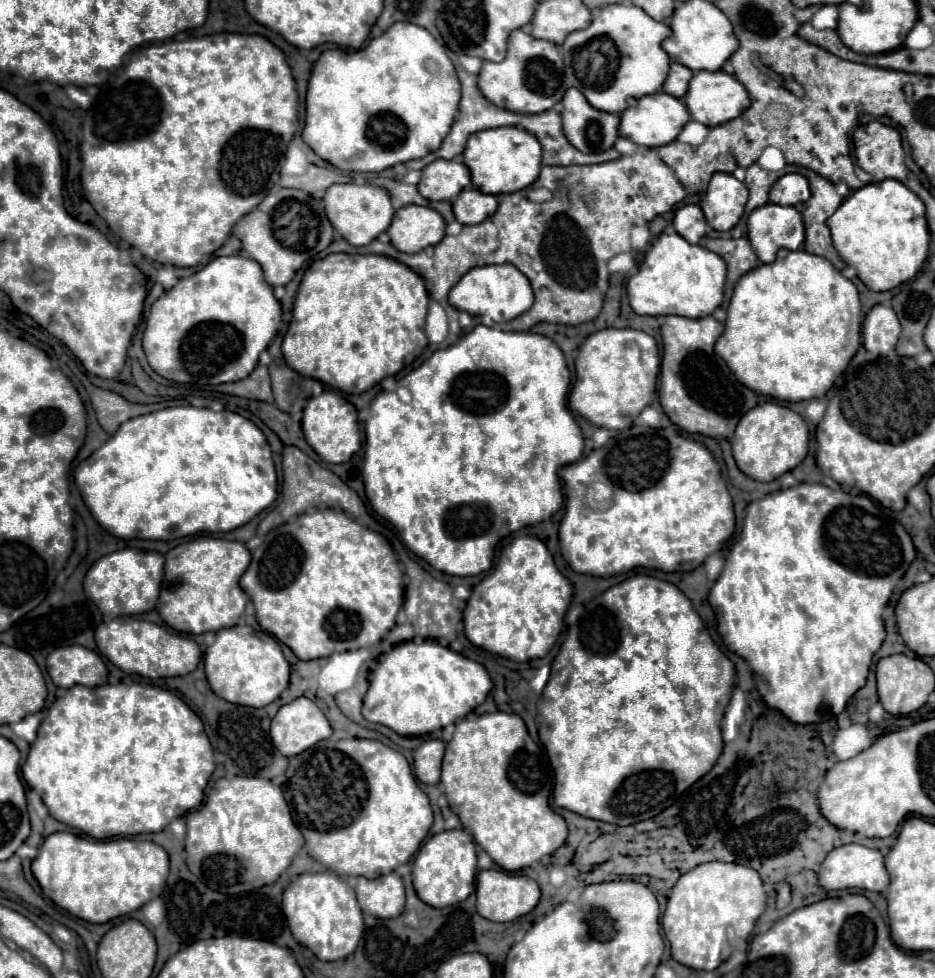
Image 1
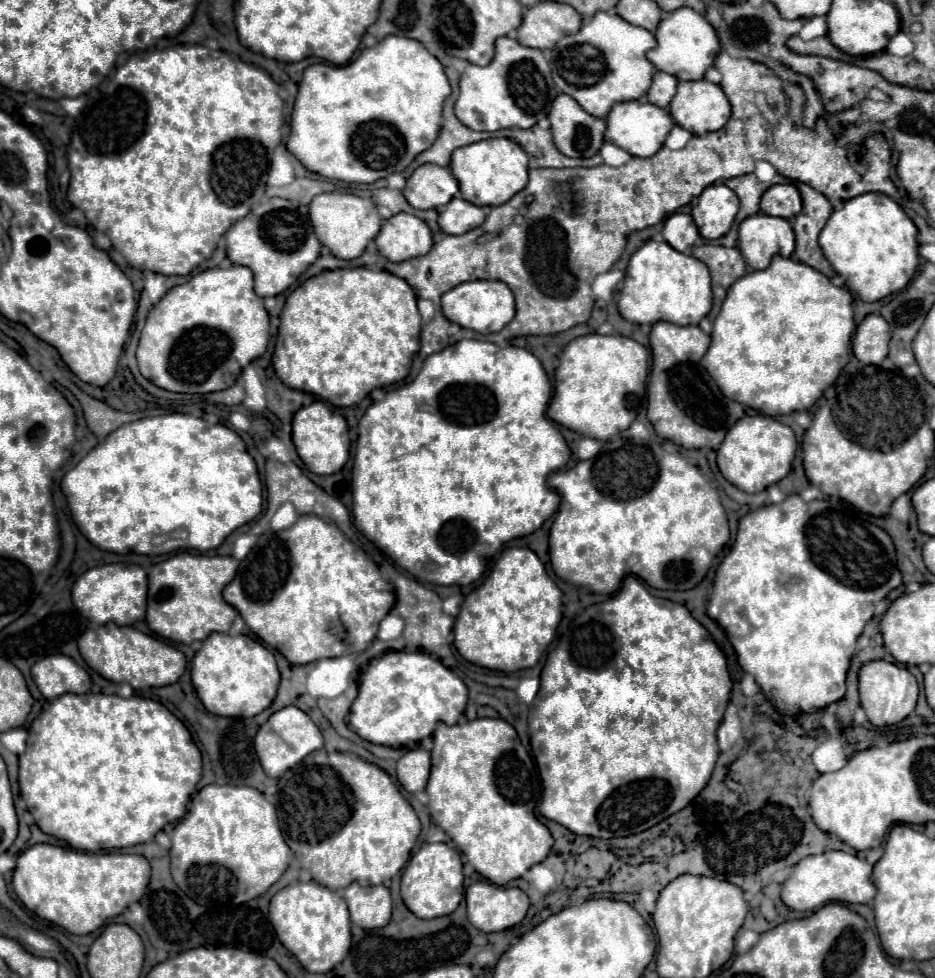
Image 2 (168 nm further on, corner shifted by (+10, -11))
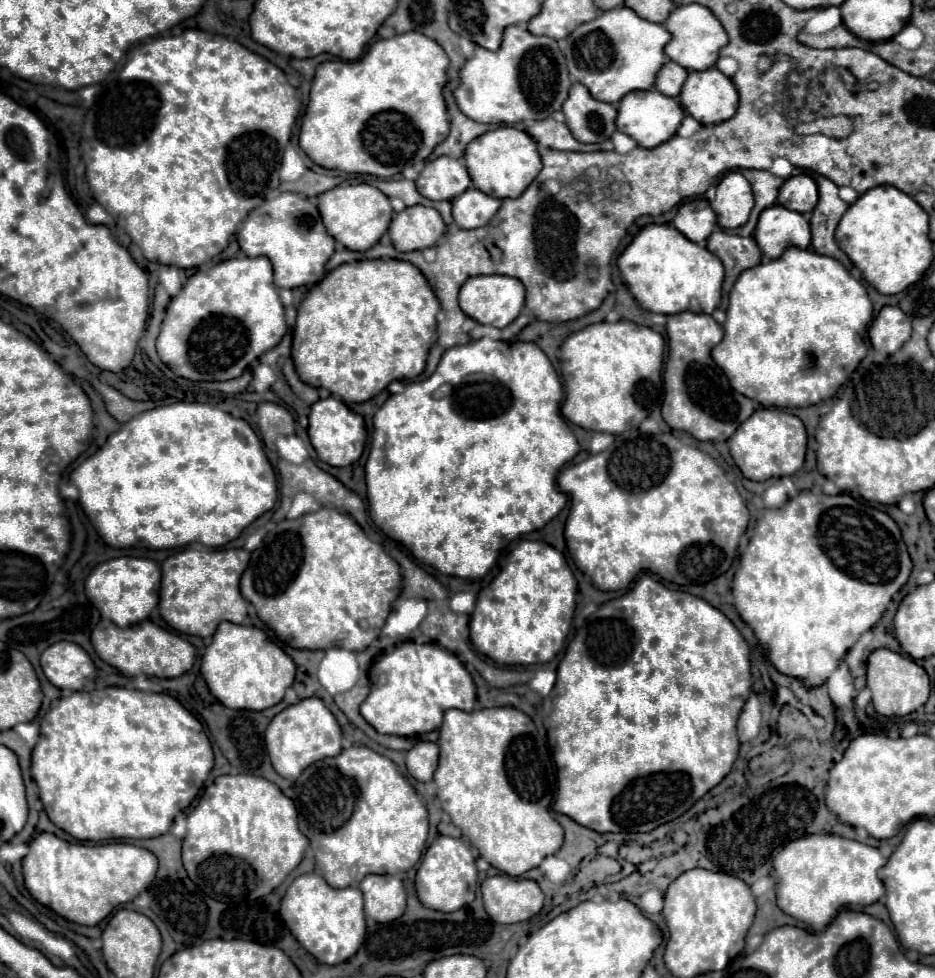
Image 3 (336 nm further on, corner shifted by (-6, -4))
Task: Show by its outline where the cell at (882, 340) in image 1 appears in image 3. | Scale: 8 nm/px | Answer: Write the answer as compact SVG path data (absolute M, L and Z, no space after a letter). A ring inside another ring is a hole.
M888 305L872 321L868 337L876 351L892 355L904 345L904 341L908 341L910 333L912 327L908 317L902 313L902 309Z

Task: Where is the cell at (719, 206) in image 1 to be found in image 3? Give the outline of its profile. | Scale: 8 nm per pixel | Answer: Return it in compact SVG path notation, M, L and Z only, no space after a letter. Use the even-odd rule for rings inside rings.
M738 171L728 173L716 187L714 213L718 217L718 225L724 229L742 227L748 221L752 207L754 195L748 181Z

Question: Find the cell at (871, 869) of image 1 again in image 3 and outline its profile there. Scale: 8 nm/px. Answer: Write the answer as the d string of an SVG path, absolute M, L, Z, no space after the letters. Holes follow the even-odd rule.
M812 835L812 837L790 841L784 847L784 851L774 857L774 873L778 875L776 903L786 915L792 915L794 919L800 919L820 931L838 915L840 909L850 905L870 905L884 897L884 883L878 879L878 869L884 863L886 859L880 855L876 847L852 839L844 839L838 835Z

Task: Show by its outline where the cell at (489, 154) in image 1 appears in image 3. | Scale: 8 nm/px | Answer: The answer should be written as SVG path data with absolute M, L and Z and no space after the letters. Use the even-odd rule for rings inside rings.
M498 127L476 137L466 147L464 159L474 187L496 199L520 197L524 189L528 189L528 185L542 171L542 159L536 141L532 141L532 137L526 131L520 131L516 127Z

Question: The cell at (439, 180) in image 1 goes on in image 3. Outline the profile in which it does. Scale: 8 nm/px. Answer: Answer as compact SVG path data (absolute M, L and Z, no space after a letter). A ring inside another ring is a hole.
M438 157L428 161L416 179L418 191L434 201L454 199L470 187L472 179L468 177L466 165L462 159L454 157Z

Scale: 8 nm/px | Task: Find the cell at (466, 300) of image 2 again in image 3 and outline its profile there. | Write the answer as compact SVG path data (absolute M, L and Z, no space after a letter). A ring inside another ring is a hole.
M480 275L480 277L470 277L462 289L460 289L460 307L462 311L476 319L482 325L492 325L492 327L506 327L510 325L518 313L524 307L524 285L520 281L516 281L516 277L508 277L508 275Z

